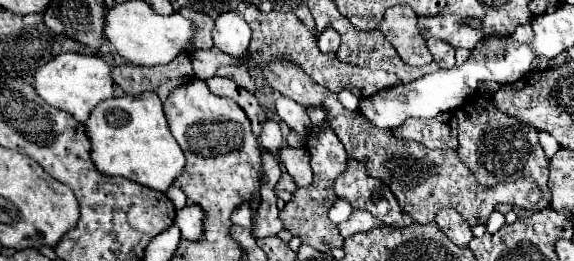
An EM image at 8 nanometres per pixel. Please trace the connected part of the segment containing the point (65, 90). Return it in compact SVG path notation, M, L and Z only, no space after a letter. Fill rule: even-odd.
M62 53L52 61L48 61L44 67L36 71L34 87L36 87L36 93L48 105L68 111L78 121L86 121L98 103L114 97L110 65L102 57L80 55L80 53Z

